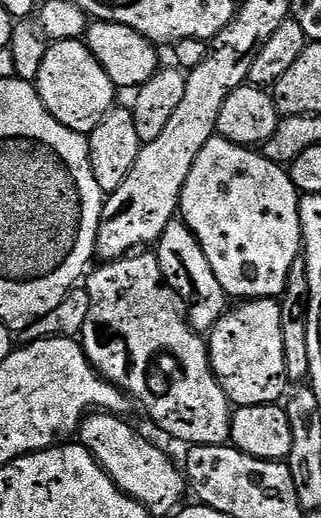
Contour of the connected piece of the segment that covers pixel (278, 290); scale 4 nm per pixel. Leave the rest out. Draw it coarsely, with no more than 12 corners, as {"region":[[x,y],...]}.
{"region":[[213,137],[183,196],[235,300],[278,299],[304,249],[301,191]]}

